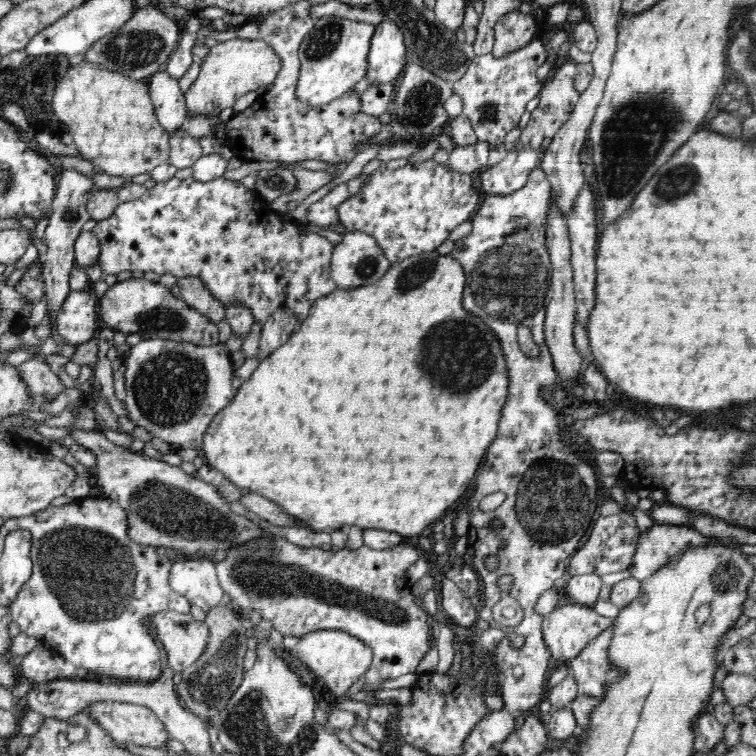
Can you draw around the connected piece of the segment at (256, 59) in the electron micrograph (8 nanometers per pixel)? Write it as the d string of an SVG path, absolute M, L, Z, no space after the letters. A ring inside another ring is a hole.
M228 40L210 48L204 58L198 76L185 90L187 116L219 118L220 112L232 108L236 100L246 93L256 91L267 84L273 84L281 67L281 60L264 40Z

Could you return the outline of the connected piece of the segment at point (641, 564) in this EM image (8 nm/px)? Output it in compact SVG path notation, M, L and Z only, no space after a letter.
M654 523L652 528L640 532L629 567L632 577L643 581L674 555L690 547L702 546L704 536L692 527Z

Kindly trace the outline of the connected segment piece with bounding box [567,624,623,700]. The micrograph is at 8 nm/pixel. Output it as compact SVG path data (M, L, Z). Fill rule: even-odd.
M610 624L581 650L579 656L567 663L571 670L570 674L577 682L578 693L602 700L605 688L623 675L608 661L612 629L613 625Z

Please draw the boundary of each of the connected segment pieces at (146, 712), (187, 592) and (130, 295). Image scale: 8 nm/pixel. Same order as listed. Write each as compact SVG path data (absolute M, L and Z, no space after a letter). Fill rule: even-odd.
M94 702L84 708L84 712L90 713L94 721L106 730L106 733L117 743L126 743L136 746L151 746L152 748L164 748L166 742L170 740L170 733L166 731L164 723L148 707L128 702Z
M185 557L172 563L168 584L204 612L226 600L213 558Z
M130 278L110 286L98 299L98 314L102 326L114 332L137 332L142 339L166 339L189 342L196 346L212 346L218 343L218 326L196 309L190 308L181 297L170 293L160 282Z

